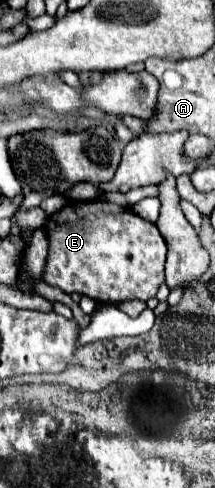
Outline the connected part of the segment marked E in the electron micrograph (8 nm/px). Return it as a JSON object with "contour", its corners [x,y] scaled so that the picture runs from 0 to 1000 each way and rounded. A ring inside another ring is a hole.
{"contour":[[[316,414],[205,463],[233,492],[205,578],[279,594],[419,607],[465,623],[716,611],[763,578],[772,496],[726,459],[512,414]],[[502,602],[540,602],[502,611]]]}

